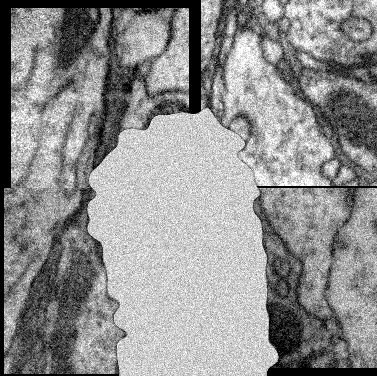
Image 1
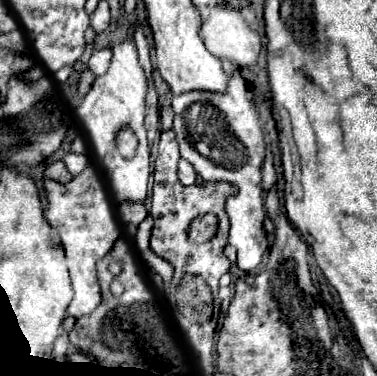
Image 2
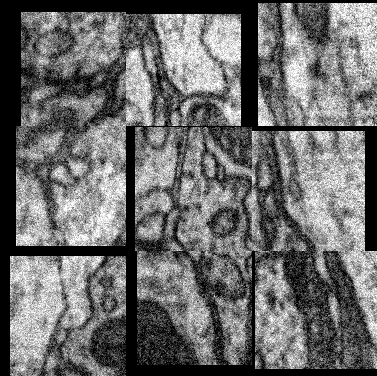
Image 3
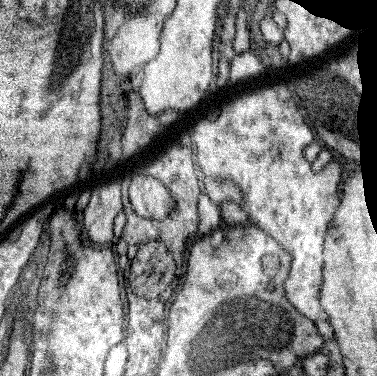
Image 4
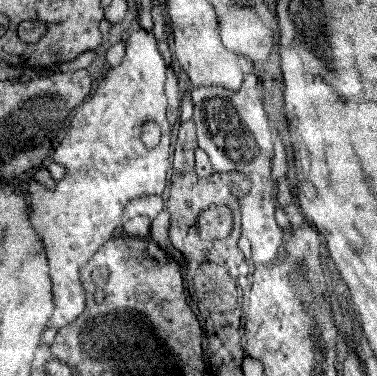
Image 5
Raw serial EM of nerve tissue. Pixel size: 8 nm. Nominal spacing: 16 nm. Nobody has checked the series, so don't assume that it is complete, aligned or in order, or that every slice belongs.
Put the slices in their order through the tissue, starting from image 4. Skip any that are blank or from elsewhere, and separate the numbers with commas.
4, 5, 1, 2, 3

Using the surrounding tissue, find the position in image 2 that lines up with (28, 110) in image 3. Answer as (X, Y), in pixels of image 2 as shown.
(20, 92)

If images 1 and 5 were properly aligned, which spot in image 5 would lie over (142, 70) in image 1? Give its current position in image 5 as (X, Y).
(245, 63)

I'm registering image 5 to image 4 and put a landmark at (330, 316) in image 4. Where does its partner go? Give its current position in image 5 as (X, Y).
(42, 324)

